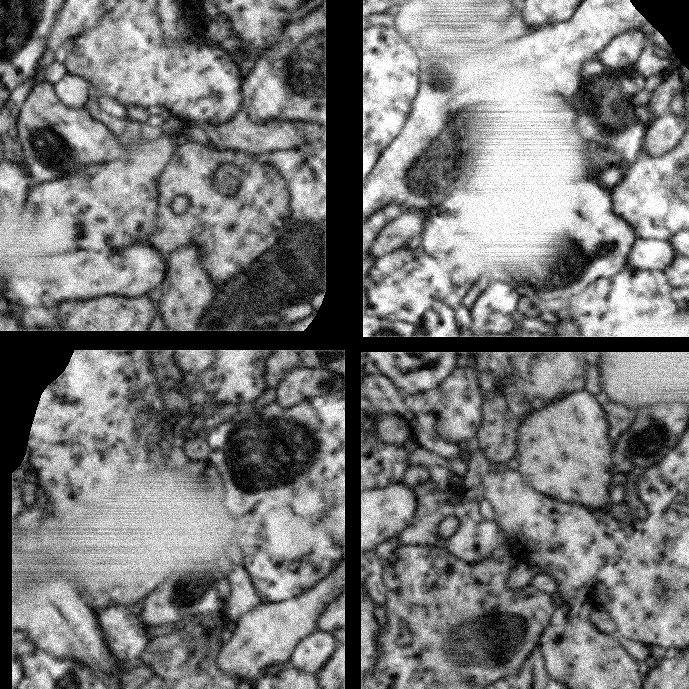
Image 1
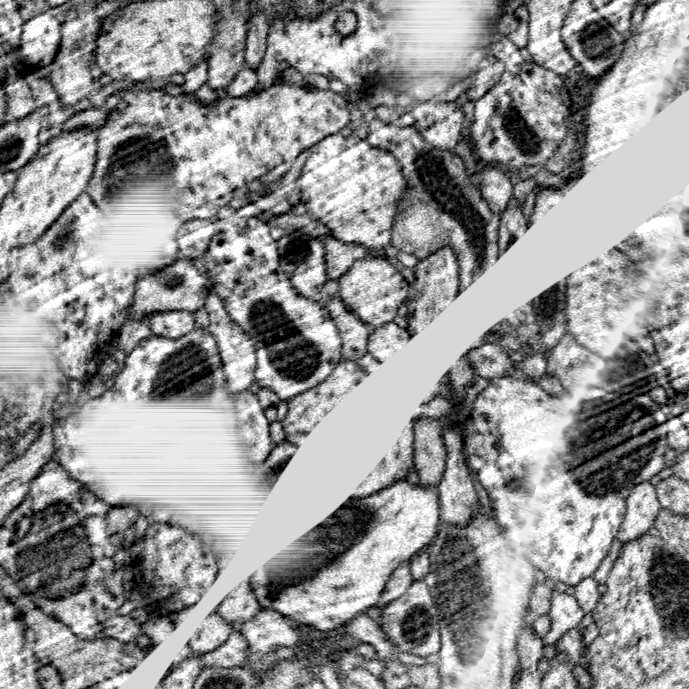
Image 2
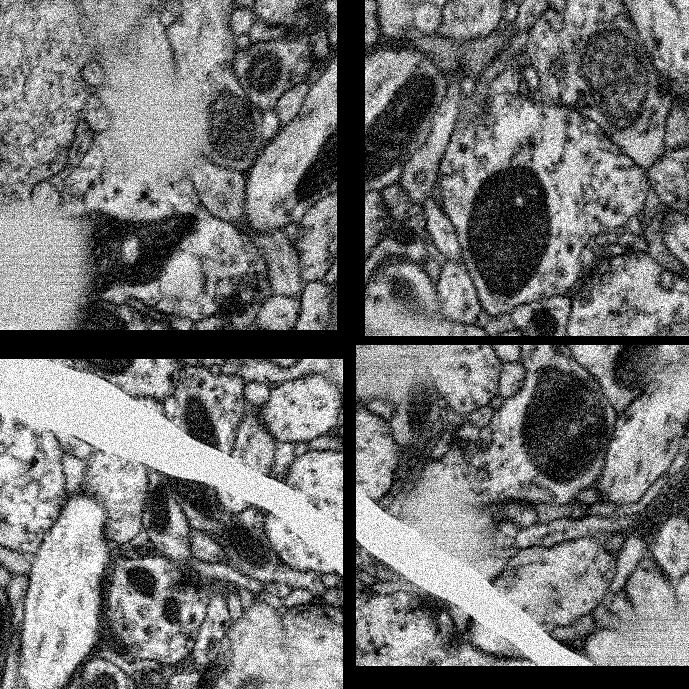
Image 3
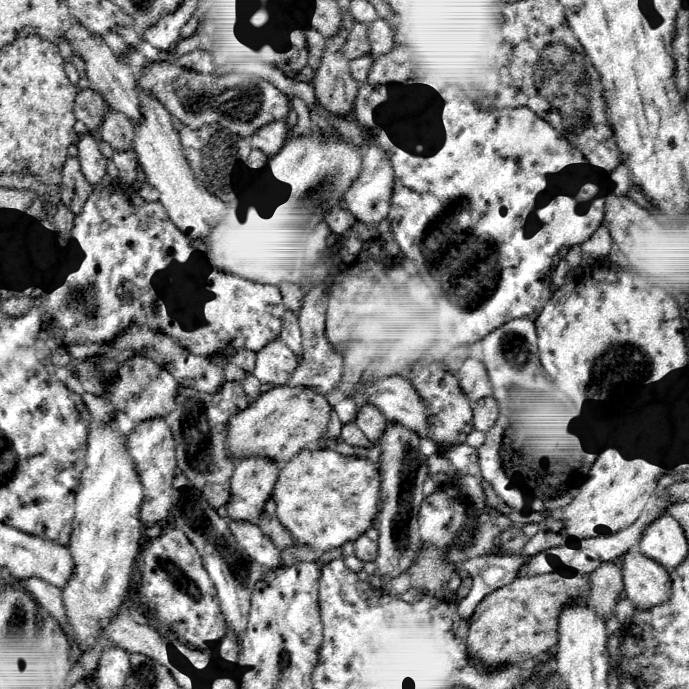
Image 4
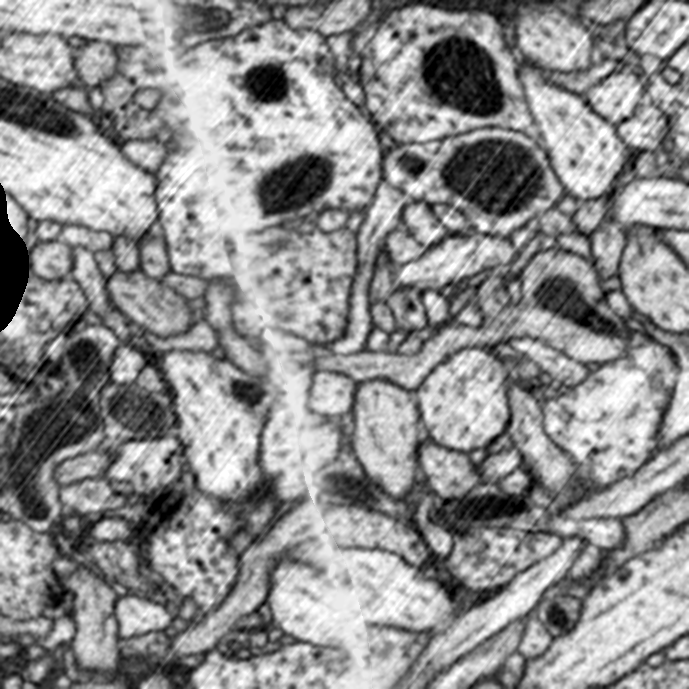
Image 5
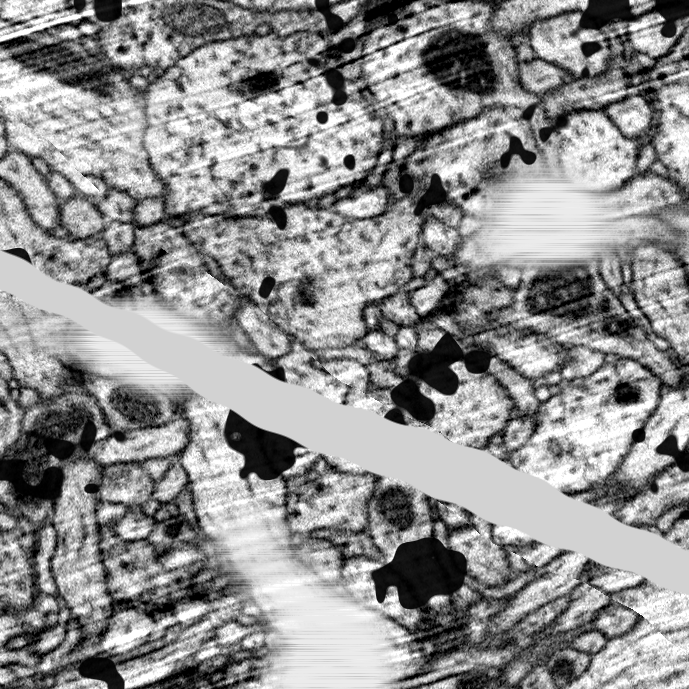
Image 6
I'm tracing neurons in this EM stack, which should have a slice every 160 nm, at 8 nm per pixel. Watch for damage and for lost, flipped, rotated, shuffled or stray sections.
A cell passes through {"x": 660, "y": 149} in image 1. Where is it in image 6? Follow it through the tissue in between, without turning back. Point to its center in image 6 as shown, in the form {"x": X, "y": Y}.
{"x": 80, "y": 215}

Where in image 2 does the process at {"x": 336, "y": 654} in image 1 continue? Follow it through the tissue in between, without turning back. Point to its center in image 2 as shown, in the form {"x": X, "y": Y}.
{"x": 356, "y": 333}

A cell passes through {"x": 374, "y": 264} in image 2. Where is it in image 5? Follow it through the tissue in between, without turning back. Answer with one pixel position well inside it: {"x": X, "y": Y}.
{"x": 385, "y": 421}

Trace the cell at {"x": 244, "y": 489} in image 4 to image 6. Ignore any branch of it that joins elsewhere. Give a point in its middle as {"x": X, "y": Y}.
{"x": 478, "y": 550}

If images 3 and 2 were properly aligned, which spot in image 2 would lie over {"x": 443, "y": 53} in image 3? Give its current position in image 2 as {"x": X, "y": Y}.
{"x": 258, "y": 592}

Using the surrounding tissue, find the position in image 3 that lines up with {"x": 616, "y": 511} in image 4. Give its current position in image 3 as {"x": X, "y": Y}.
{"x": 622, "y": 491}

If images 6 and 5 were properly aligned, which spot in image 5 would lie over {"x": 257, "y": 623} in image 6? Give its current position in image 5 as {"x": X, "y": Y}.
{"x": 259, "y": 621}

